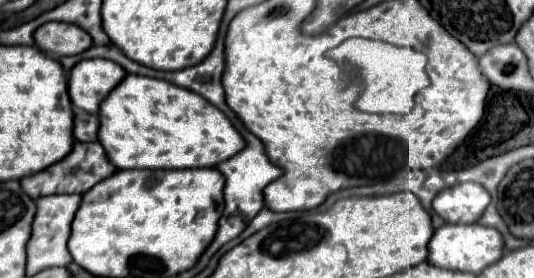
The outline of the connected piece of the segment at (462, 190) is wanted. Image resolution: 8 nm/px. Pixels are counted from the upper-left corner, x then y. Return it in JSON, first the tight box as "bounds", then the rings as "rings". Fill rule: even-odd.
{"bounds":[433,182,491,224],"rings":[[[473,182],[457,184],[453,188],[441,190],[433,200],[433,210],[445,222],[453,224],[473,224],[481,218],[491,196],[485,188]]]}

